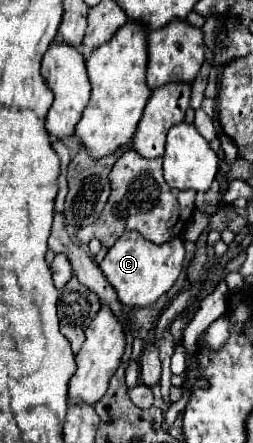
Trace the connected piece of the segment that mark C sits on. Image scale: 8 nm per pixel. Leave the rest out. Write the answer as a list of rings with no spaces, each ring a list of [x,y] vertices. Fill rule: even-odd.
[[[126,231],[114,247],[108,249],[104,261],[100,263],[102,273],[106,275],[108,283],[114,287],[118,299],[126,307],[148,307],[154,305],[160,295],[164,295],[178,279],[182,271],[184,259],[184,243],[182,239],[172,239],[170,243],[156,245],[144,239],[138,231]]]

